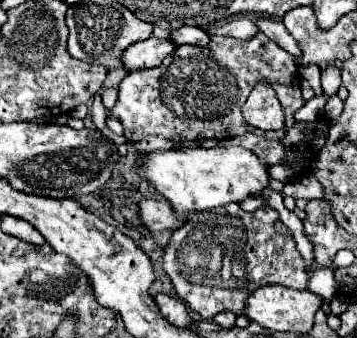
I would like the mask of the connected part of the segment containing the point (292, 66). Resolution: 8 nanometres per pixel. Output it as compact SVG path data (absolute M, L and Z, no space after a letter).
M262 32L252 36L252 40L212 36L210 44L204 48L178 46L160 66L130 72L120 82L120 96L112 108L112 116L122 122L124 136L132 142L142 140L142 136L164 136L176 144L202 138L234 138L256 130L254 126L244 124L240 106L258 80L268 80L272 84L286 112L286 122L294 122L296 110L306 104L300 94L296 58L268 40Z

